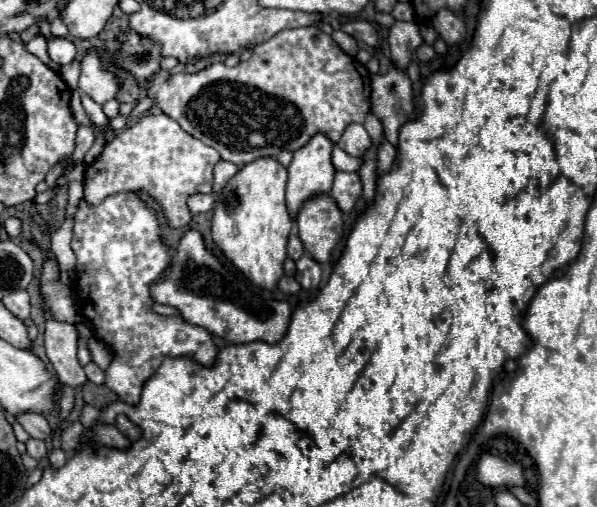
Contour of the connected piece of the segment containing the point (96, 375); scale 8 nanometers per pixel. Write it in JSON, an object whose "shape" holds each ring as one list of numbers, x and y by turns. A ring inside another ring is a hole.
{"shape":[[94,362,86,364,86,366,84,366,84,372,86,372,86,378,88,378,90,382,94,382,94,384,104,384,104,372,102,372]]}

